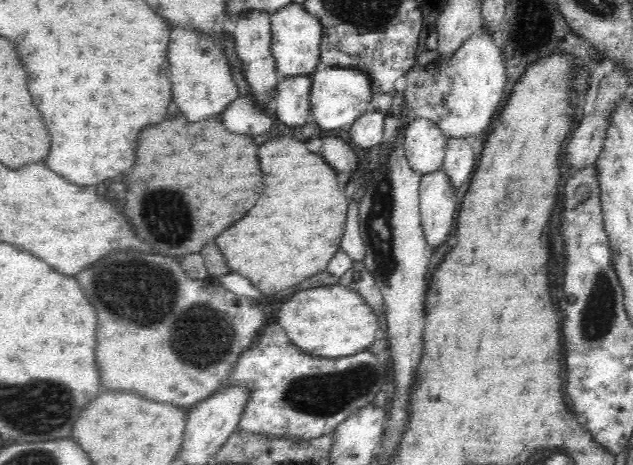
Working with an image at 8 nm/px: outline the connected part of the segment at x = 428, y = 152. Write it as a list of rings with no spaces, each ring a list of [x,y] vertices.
[[[411,117],[401,127],[405,135],[405,151],[416,175],[426,177],[440,172],[445,158],[447,138],[425,118]]]

